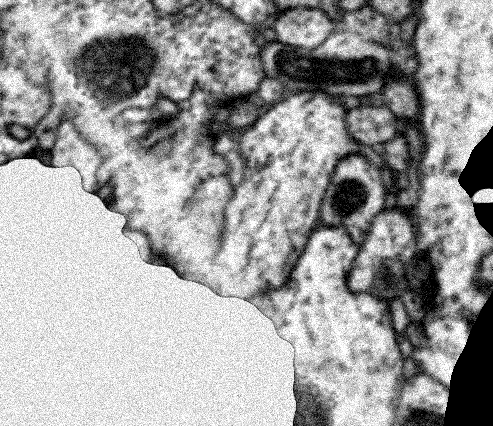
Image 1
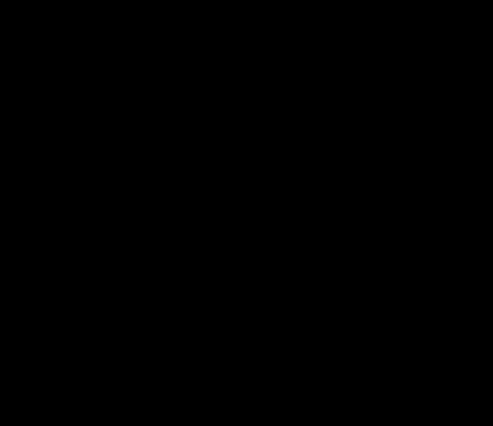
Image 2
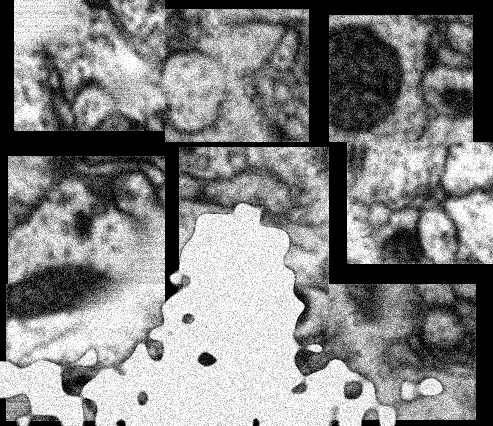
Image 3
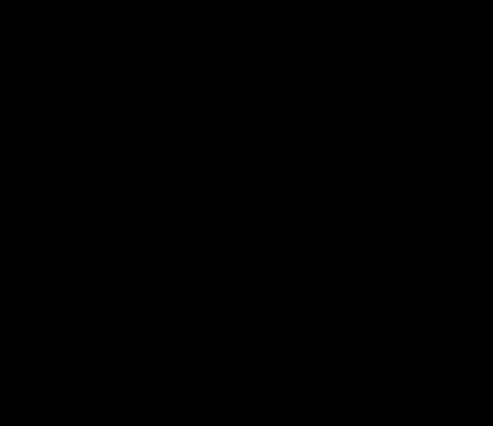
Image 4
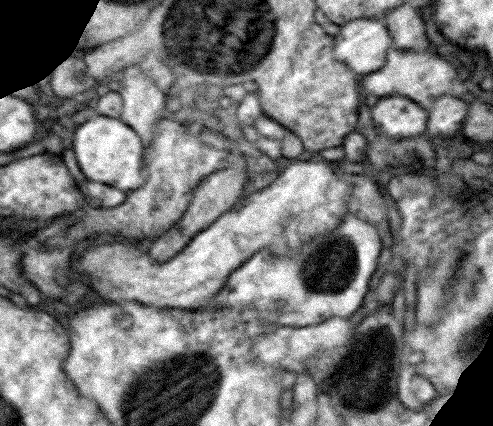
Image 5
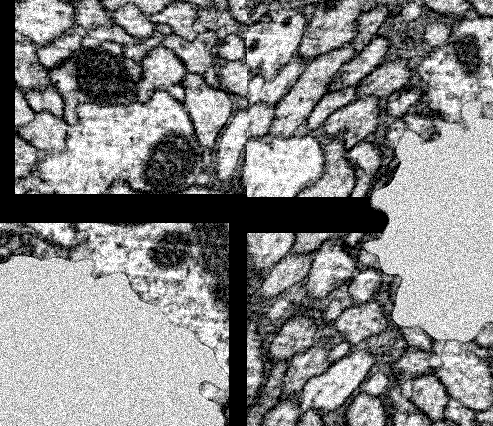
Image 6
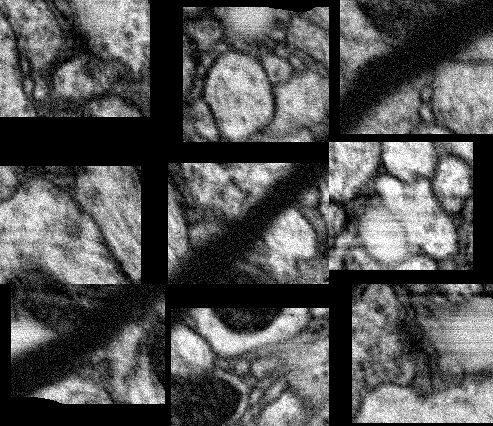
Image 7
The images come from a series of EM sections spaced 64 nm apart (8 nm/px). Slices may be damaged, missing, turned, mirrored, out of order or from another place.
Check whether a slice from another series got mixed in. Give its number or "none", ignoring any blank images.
6

